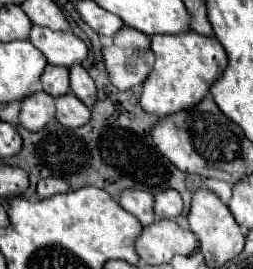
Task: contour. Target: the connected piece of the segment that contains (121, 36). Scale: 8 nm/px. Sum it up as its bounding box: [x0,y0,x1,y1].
[102,27,156,91]

